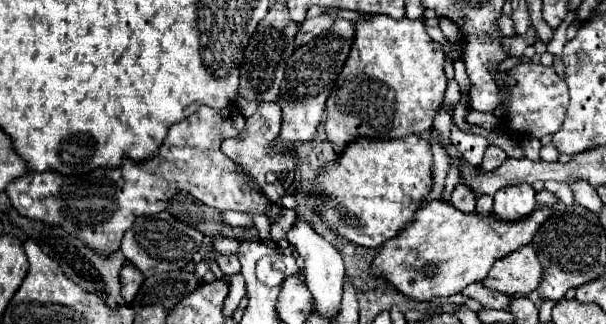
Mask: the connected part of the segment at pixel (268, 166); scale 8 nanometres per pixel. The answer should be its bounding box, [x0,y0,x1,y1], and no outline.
[221,103,299,203]

